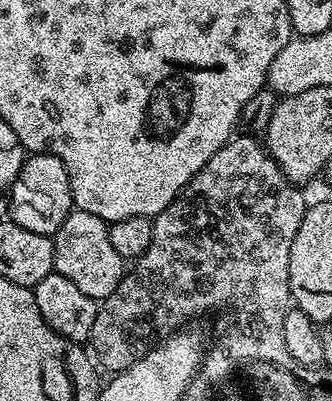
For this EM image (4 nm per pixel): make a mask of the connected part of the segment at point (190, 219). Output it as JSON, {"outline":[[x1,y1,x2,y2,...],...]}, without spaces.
{"outline":[[237,134,229,139,193,175,185,189,159,215,152,217,151,246,147,246,144,254,132,261,113,293,100,301,89,340,93,344,92,355,102,369,110,368,110,373,116,374,124,368,130,368,140,356,150,352,154,344,170,332,186,327,196,316,212,308,225,308,228,304,237,303,227,320,228,324,237,324,237,348,220,348,214,343,203,358,213,360,215,356,225,356,229,352,249,356,249,364,245,360,245,366,249,368,243,368,249,374,245,374,243,384,259,384,259,370,265,370,265,374,267,368,281,372,281,362,287,354,283,346,283,318,291,307,291,242,295,242,299,222,303,222,307,199,301,193,304,191,281,173,275,158,269,155,264,143,256,135,241,135,245,136]]}

